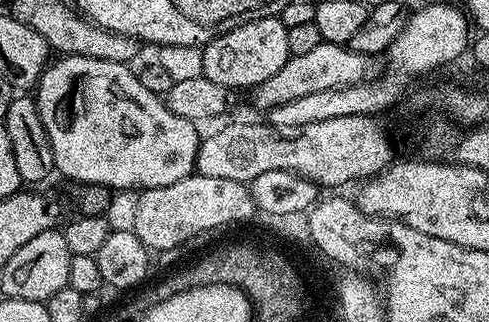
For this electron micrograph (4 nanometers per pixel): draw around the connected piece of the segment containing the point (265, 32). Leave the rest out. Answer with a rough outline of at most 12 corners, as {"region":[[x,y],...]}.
{"region":[[281,16],[201,46],[202,76],[253,90],[291,56]]}

